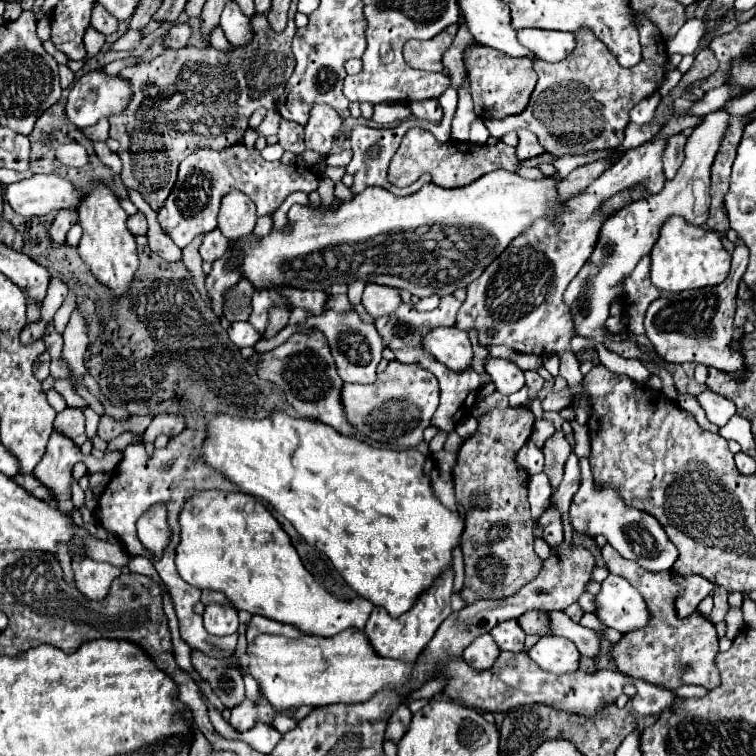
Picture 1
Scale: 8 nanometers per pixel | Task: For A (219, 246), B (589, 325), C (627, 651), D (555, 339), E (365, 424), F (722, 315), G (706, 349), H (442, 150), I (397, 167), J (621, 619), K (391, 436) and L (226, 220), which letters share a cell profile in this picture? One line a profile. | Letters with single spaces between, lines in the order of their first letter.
A
B
C
D
E K
F G
H I
J
L

